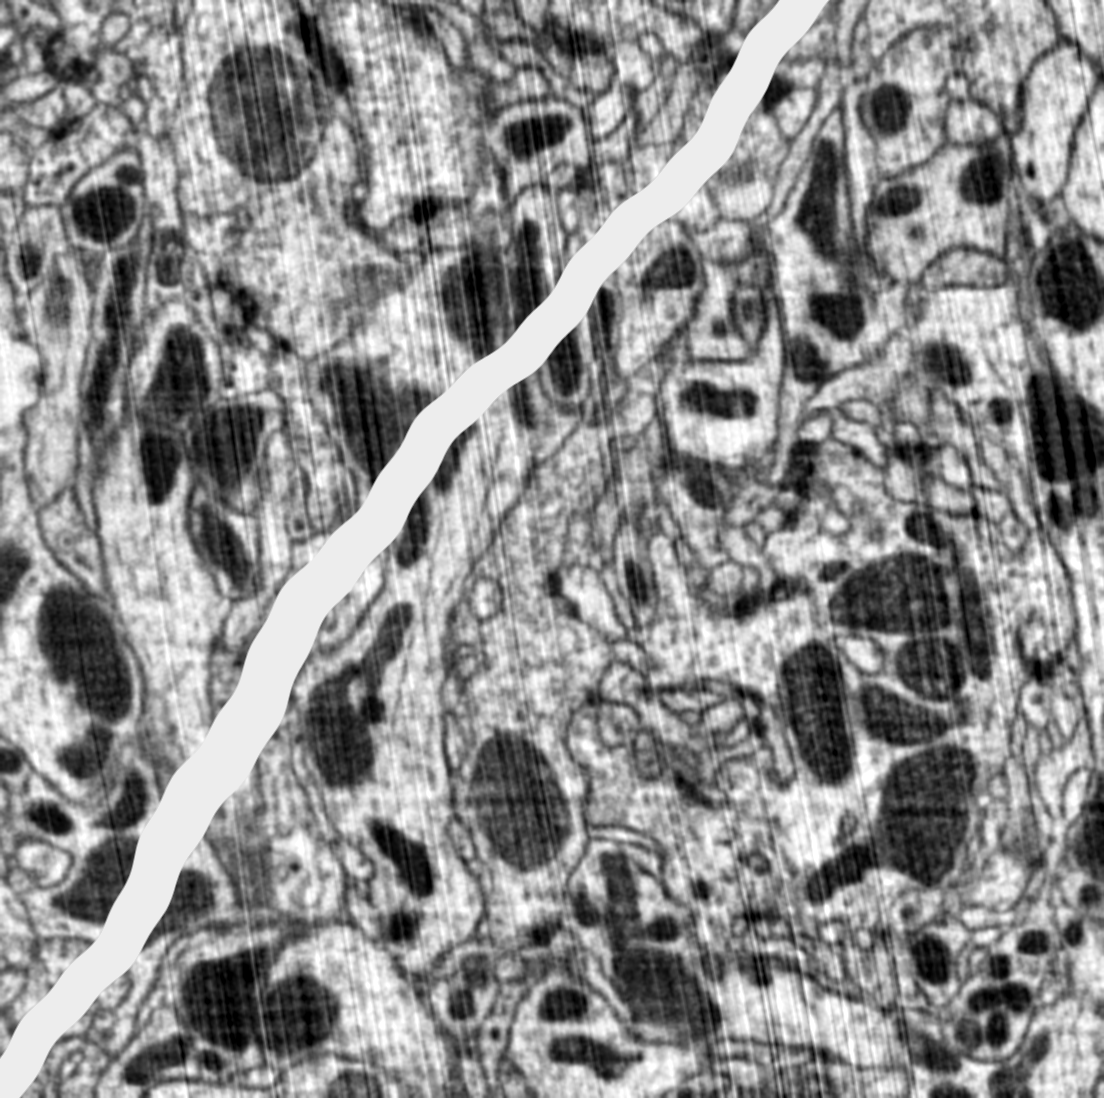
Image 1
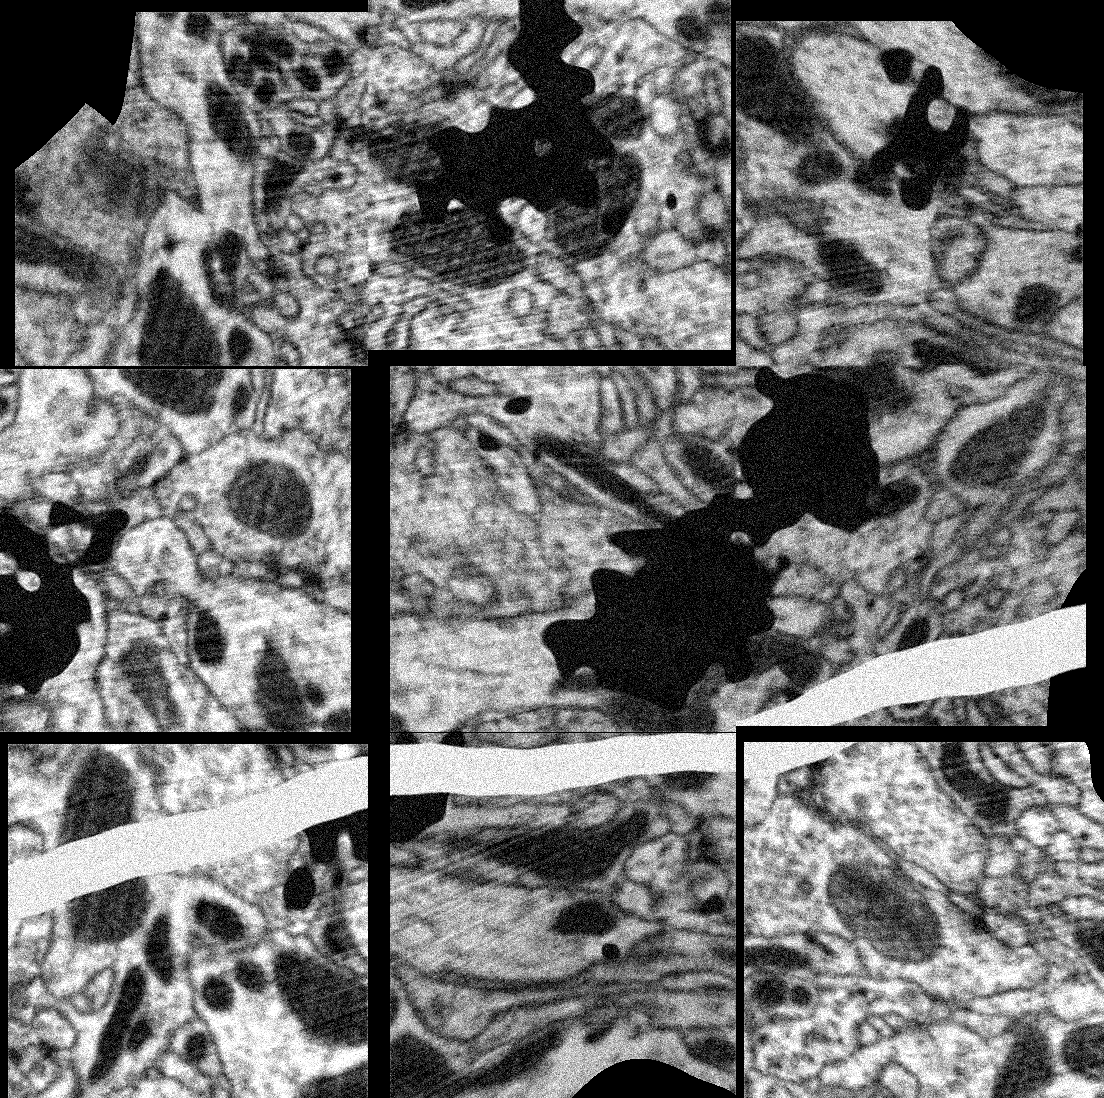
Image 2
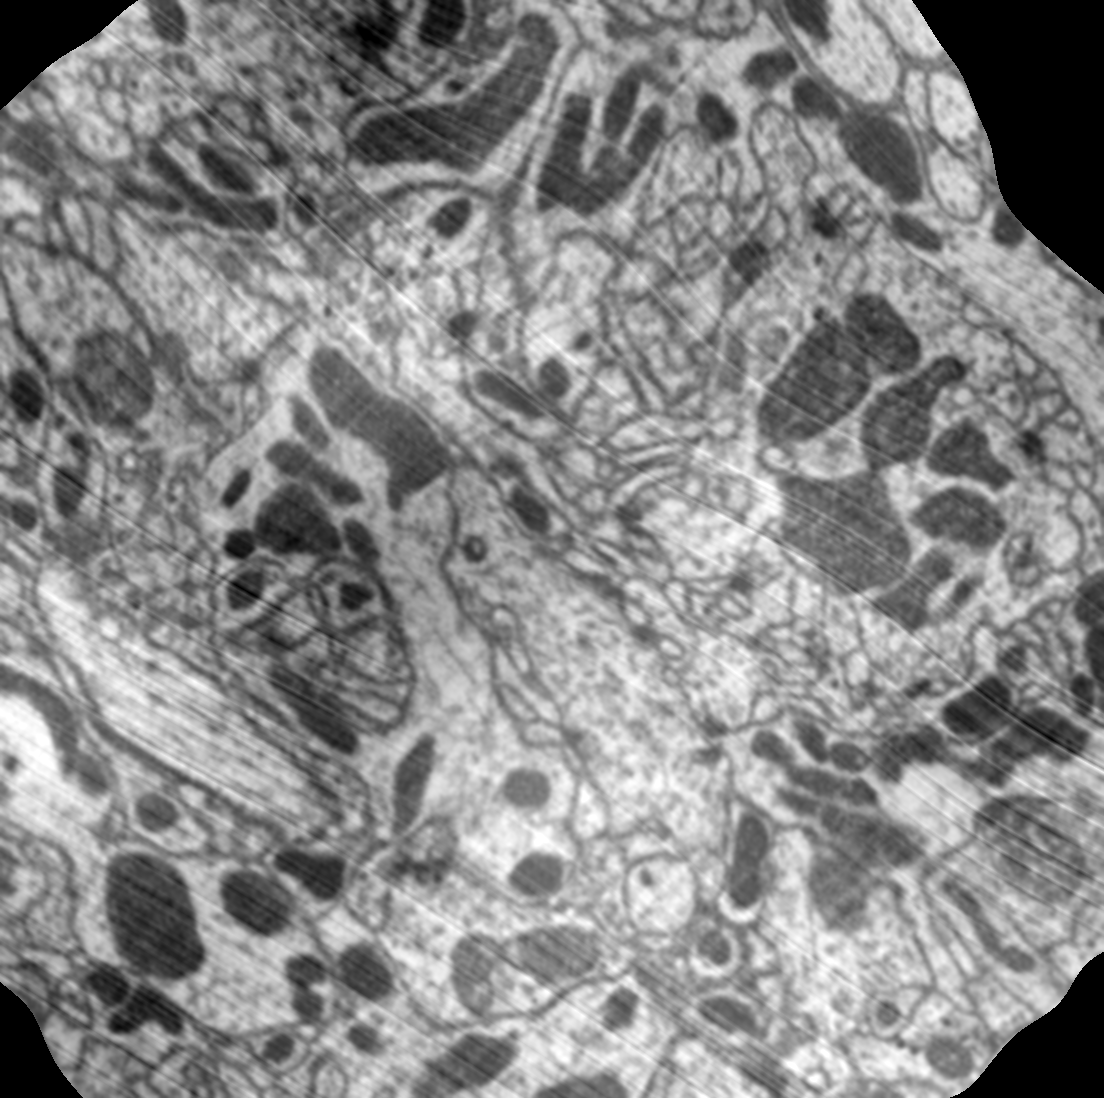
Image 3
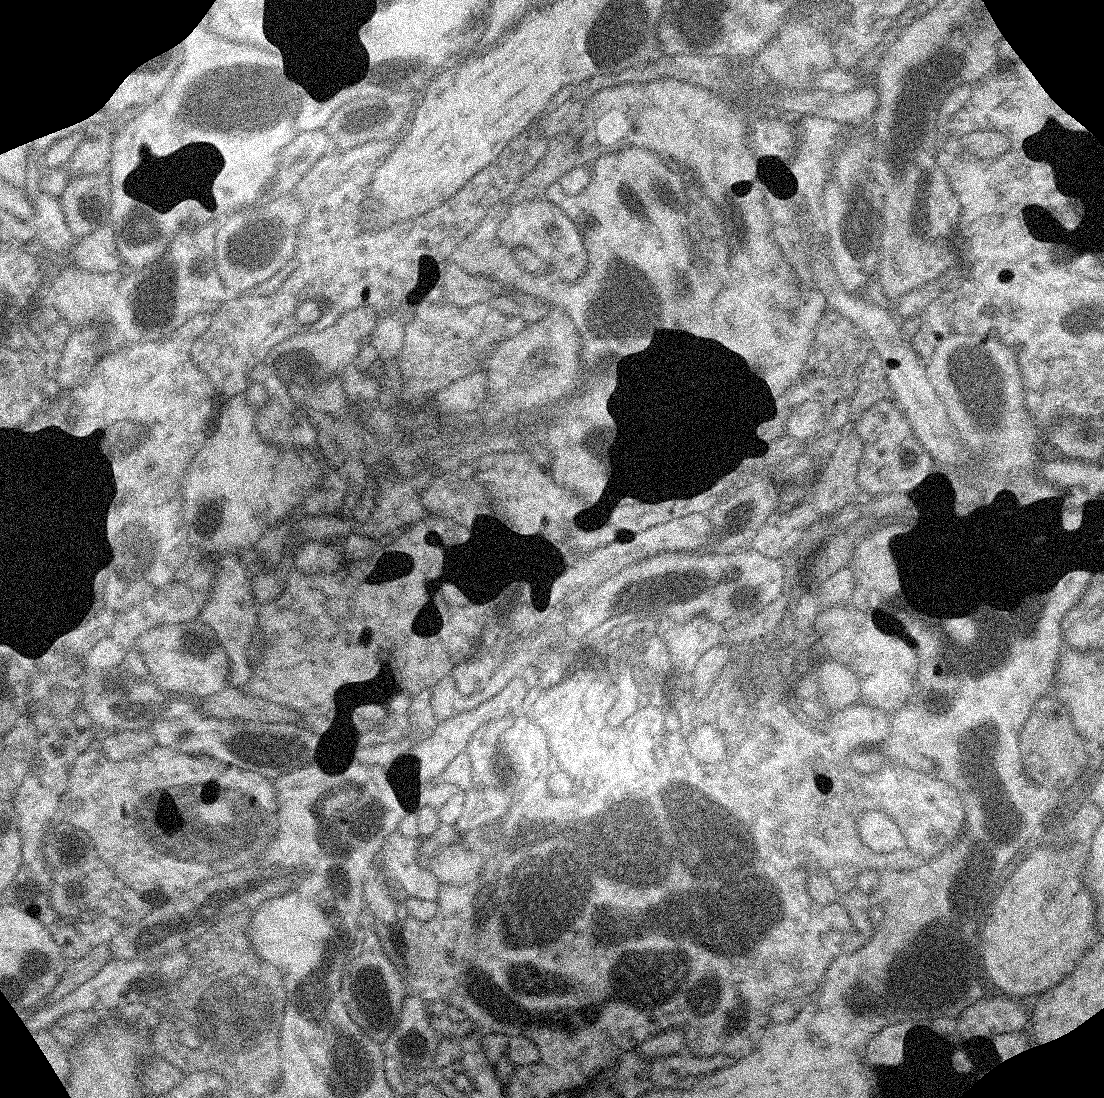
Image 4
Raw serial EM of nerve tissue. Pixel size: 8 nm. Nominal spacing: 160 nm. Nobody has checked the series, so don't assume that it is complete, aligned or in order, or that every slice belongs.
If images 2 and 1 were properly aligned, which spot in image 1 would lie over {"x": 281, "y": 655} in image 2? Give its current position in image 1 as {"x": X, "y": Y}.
{"x": 378, "y": 737}

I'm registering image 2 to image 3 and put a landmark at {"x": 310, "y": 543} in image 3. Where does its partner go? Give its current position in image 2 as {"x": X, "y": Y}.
{"x": 661, "y": 722}

